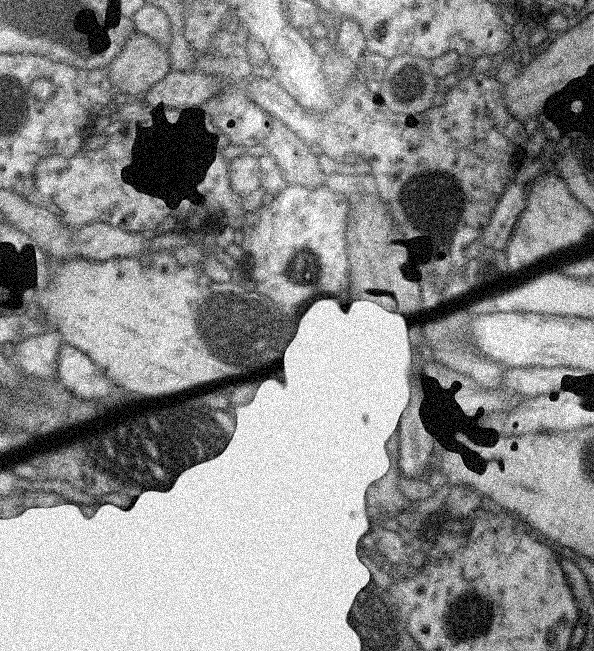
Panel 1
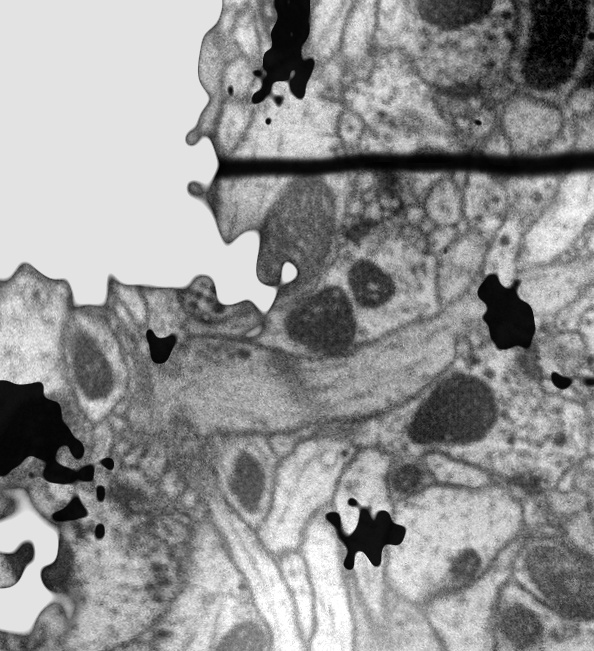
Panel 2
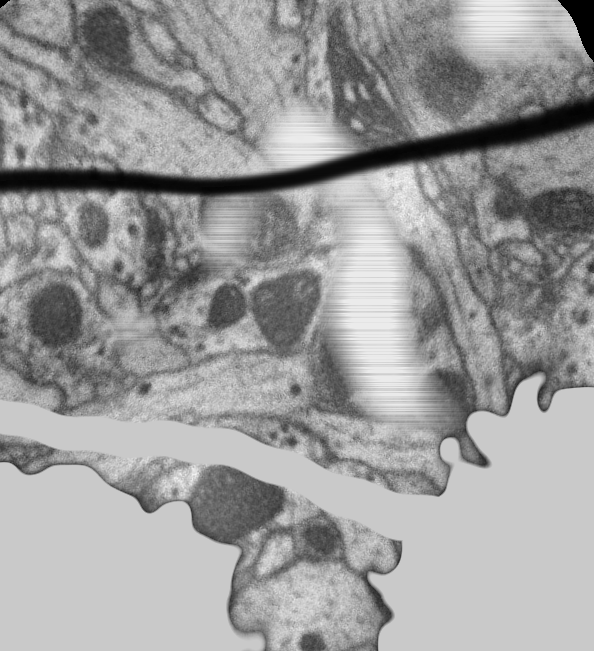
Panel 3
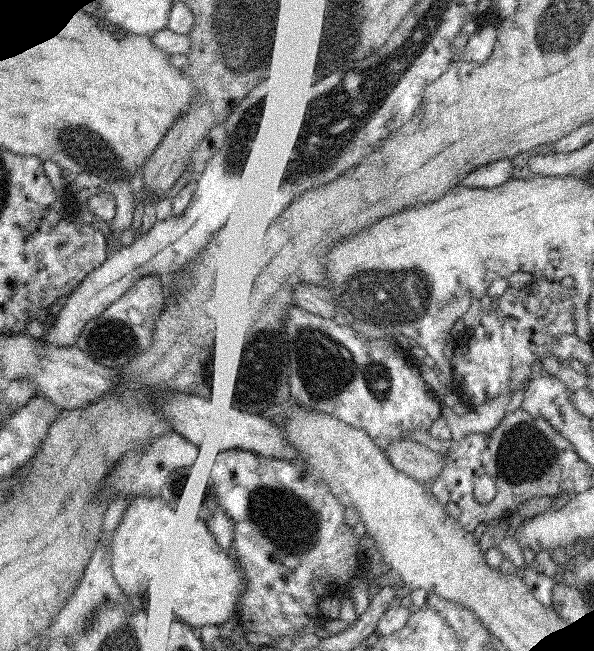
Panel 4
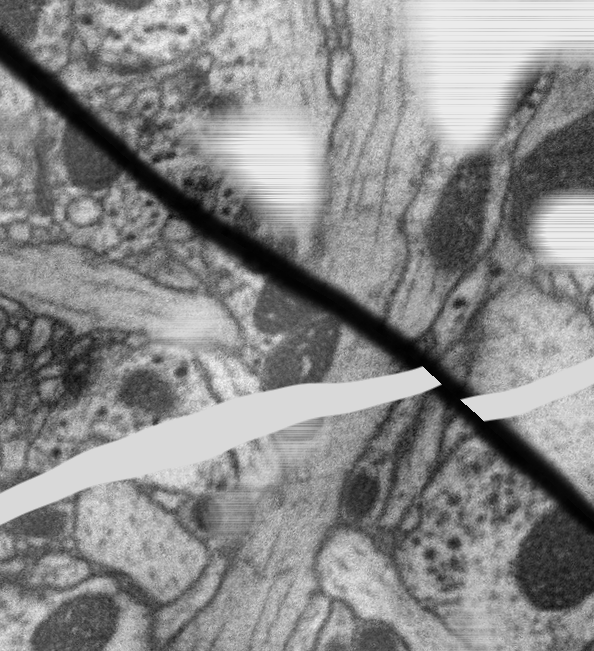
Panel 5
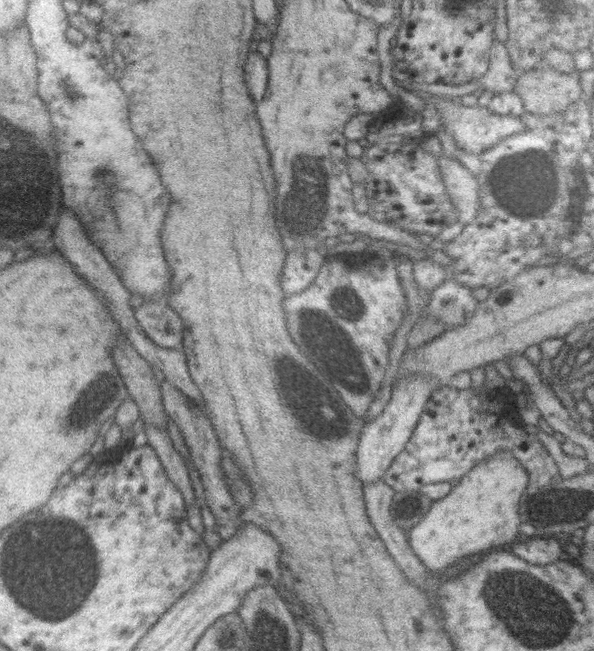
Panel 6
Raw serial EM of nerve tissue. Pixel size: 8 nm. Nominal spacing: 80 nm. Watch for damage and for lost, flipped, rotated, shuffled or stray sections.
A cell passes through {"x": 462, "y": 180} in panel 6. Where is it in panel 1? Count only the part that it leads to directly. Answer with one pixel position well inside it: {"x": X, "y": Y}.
{"x": 244, "y": 177}

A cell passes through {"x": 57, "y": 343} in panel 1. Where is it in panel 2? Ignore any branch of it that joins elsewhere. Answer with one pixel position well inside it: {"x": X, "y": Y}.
{"x": 237, "y": 75}

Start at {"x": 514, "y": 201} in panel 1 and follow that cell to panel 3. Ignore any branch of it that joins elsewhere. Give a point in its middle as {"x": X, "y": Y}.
{"x": 279, "y": 550}

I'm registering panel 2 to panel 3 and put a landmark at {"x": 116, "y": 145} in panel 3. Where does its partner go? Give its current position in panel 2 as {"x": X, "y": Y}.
{"x": 335, "y": 88}

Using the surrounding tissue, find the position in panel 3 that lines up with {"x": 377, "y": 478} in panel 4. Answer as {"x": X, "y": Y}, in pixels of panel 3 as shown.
{"x": 189, "y": 384}

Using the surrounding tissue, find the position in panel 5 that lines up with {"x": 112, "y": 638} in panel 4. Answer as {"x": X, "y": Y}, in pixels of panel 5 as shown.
{"x": 100, "y": 630}

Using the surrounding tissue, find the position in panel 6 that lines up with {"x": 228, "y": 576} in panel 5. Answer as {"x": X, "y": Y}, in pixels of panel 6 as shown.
{"x": 384, "y": 559}

